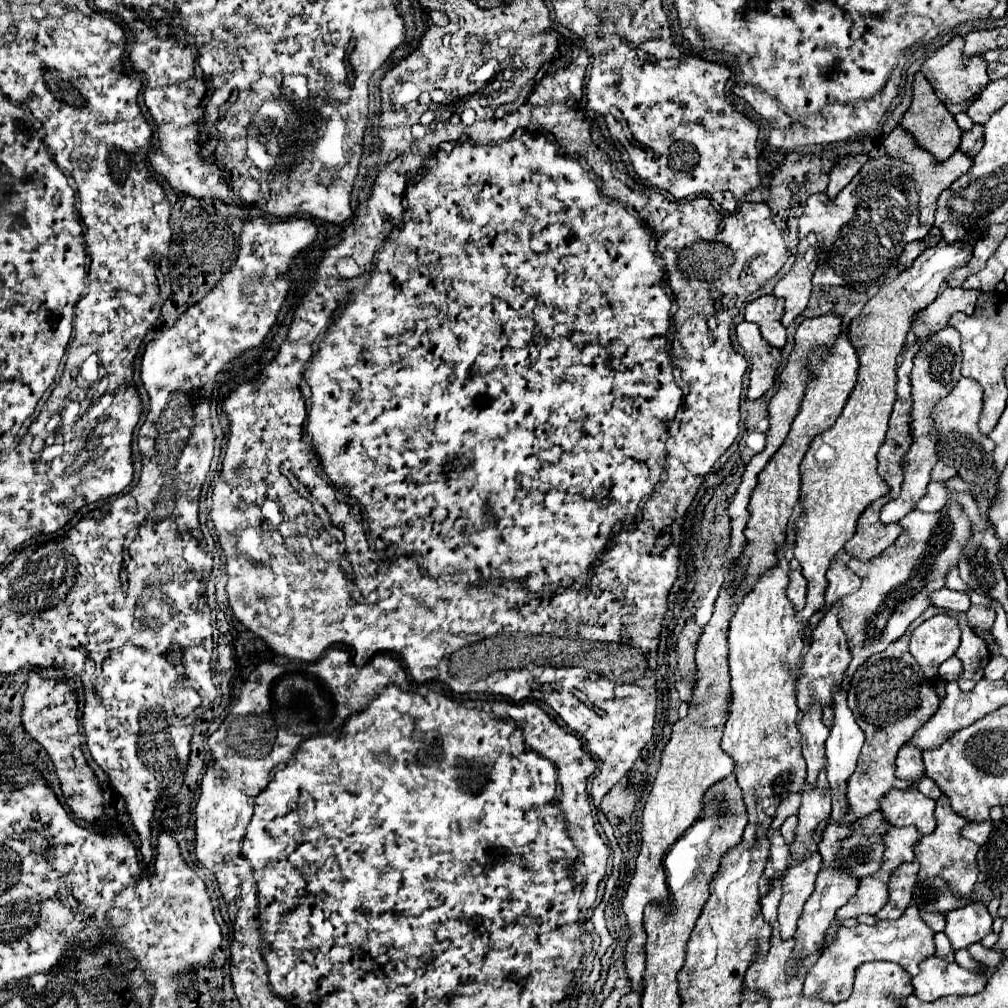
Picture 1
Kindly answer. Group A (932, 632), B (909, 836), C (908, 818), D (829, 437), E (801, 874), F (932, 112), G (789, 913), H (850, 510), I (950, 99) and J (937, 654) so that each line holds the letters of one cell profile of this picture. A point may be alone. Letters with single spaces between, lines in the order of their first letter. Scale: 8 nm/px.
A J
B
C
D H
E G
F
I

